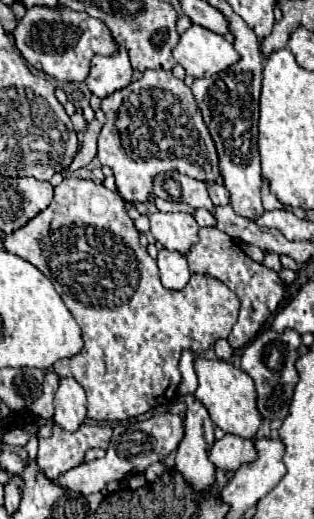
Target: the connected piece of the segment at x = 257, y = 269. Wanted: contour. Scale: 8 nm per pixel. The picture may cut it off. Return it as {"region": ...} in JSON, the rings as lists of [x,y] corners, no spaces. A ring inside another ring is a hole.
{"region":[[[200,227],[198,231],[200,241],[194,243],[188,253],[188,265],[192,273],[202,273],[202,275],[212,275],[216,279],[220,279],[222,283],[226,283],[240,299],[242,307],[240,307],[240,317],[236,321],[236,325],[232,327],[230,335],[228,335],[228,343],[232,349],[240,349],[246,347],[260,331],[260,327],[266,323],[266,319],[278,309],[286,289],[284,283],[280,281],[278,273],[252,261],[234,241],[232,237],[224,235],[224,231],[216,229],[216,227]],[[208,241],[218,241],[214,243],[214,247],[208,247]]]}

